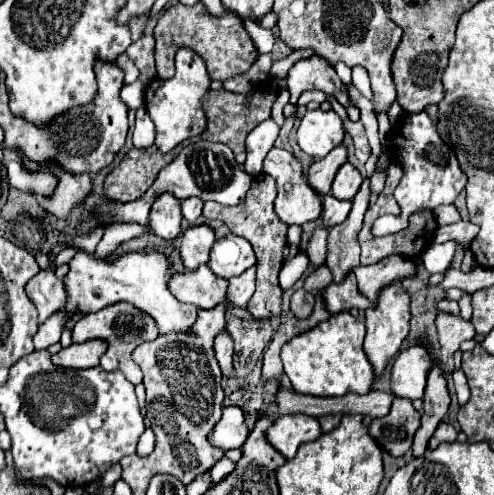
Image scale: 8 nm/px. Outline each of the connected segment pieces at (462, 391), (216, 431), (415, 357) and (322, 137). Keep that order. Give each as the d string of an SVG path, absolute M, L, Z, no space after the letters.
M455 369L455 371L453 371L453 381L455 381L455 389L457 389L459 405L465 405L465 403L469 401L469 385L467 385L465 373L463 373L461 369Z
M223 407L223 417L221 421L213 427L209 433L209 441L227 451L227 449L237 449L243 447L243 443L249 437L249 427L245 423L245 413L239 407Z
M413 345L401 351L393 363L391 373L391 391L397 397L405 399L421 399L429 375L433 357L421 345Z
M333 109L307 111L297 131L297 141L301 149L315 159L325 157L343 141L343 137L345 137L343 121Z

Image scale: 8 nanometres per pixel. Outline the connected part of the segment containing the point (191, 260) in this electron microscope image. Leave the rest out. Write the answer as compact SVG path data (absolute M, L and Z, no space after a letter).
M209 225L189 227L181 237L181 261L189 271L195 271L199 265L209 261L209 251L215 243L215 231Z

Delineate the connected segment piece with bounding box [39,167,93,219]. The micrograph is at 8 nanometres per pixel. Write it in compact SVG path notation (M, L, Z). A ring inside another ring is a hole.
M55 167L53 171L59 177L59 185L51 197L39 197L39 203L55 217L67 219L71 211L83 207L83 201L93 191L93 183L87 173L71 175L61 167Z

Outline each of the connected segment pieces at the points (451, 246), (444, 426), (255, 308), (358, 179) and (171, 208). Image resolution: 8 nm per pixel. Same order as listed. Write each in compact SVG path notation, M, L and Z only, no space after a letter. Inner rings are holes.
M447 241L447 243L431 243L425 251L423 251L423 265L429 273L443 273L451 261L453 261L453 255L457 251L459 243L453 243L453 241Z
M441 423L429 441L429 449L435 449L441 443L453 443L457 439L457 429L451 423Z
M265 175L259 180L252 182L249 193L247 192L245 203L237 205L237 207L225 207L221 203L213 203L207 201L203 207L203 217L205 219L217 219L223 221L231 233L245 237L257 255L257 291L255 295L249 299L247 303L247 311L261 319L261 317L277 317L281 313L281 301L283 301L283 289L279 287L279 271L283 265L283 257L281 251L287 243L287 225L281 223L281 219L277 219L277 213L274 211L274 200L277 191L271 176Z
M345 163L335 175L331 195L337 199L353 199L355 193L359 191L361 183L363 183L361 173L351 163Z
M161 195L149 213L149 225L155 235L163 239L175 239L181 233L181 201L175 195Z

